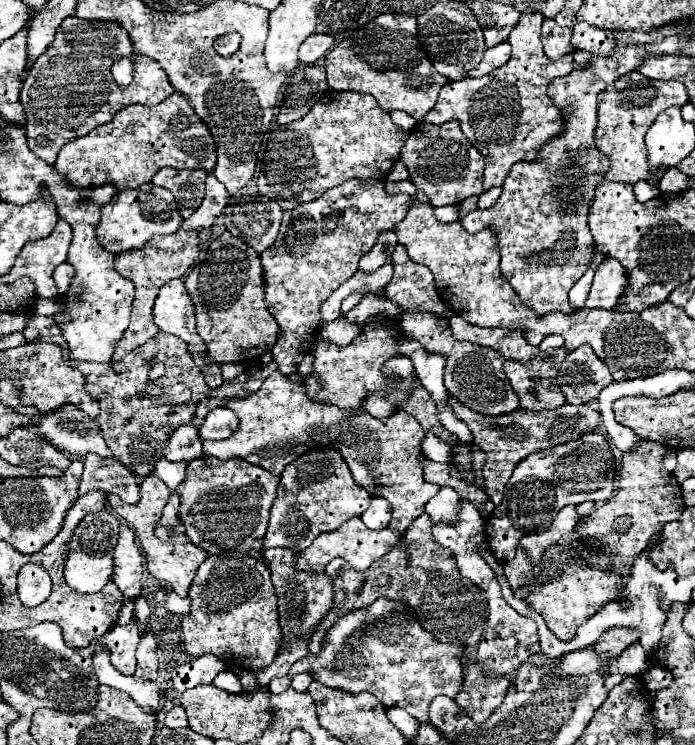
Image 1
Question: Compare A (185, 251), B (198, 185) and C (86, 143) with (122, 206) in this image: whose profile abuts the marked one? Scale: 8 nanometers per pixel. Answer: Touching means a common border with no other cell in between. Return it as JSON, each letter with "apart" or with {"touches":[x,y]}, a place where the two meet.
{"A":{"touches":[146,242]},"B":{"touches":[172,195]},"C":{"touches":[134,187]}}

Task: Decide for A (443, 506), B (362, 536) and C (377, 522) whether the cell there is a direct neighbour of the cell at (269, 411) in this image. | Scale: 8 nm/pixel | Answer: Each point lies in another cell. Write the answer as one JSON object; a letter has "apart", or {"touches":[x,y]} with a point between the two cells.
{"A":{"touches":[430,500]},"B":{"touches":[395,530]},"C":{"touches":[388,503]}}

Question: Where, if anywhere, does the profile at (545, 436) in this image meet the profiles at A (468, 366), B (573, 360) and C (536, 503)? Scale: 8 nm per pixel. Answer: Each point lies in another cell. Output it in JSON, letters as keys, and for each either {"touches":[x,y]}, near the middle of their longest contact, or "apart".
{"A":{"touches":[477,411]},"B":{"touches":[577,404]},"C":{"touches":[533,453]}}

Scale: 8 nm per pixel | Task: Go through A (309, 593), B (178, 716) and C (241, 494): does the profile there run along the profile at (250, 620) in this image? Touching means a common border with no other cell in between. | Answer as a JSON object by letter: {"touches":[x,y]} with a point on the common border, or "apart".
{"A":{"touches":[278,620]},"B":"apart","C":{"touches":[227,551]}}

